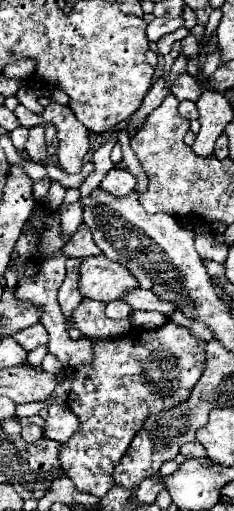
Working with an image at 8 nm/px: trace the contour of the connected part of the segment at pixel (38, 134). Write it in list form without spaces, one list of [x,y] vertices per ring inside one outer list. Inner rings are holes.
[[[42,126],[30,128],[30,136],[26,140],[26,152],[38,164],[42,164],[46,160],[46,140],[44,140],[44,128]]]

